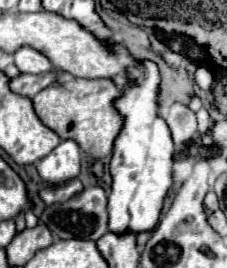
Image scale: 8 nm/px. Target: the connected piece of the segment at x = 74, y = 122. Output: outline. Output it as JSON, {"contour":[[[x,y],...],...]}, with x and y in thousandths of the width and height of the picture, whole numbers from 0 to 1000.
{"contour":[[[295,284],[278,321],[189,328],[137,381],[172,448],[225,478],[269,522],[330,522],[392,590],[463,590],[489,575],[507,500],[524,500],[524,425],[489,396],[489,366],[524,328],[489,299],[374,299]]]}

